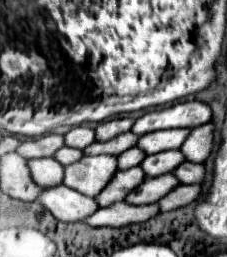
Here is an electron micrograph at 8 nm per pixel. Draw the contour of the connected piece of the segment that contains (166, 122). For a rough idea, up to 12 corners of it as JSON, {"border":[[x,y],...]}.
{"border":[[179,102],[135,120],[141,136],[165,128],[193,128],[211,120],[203,102]]}

